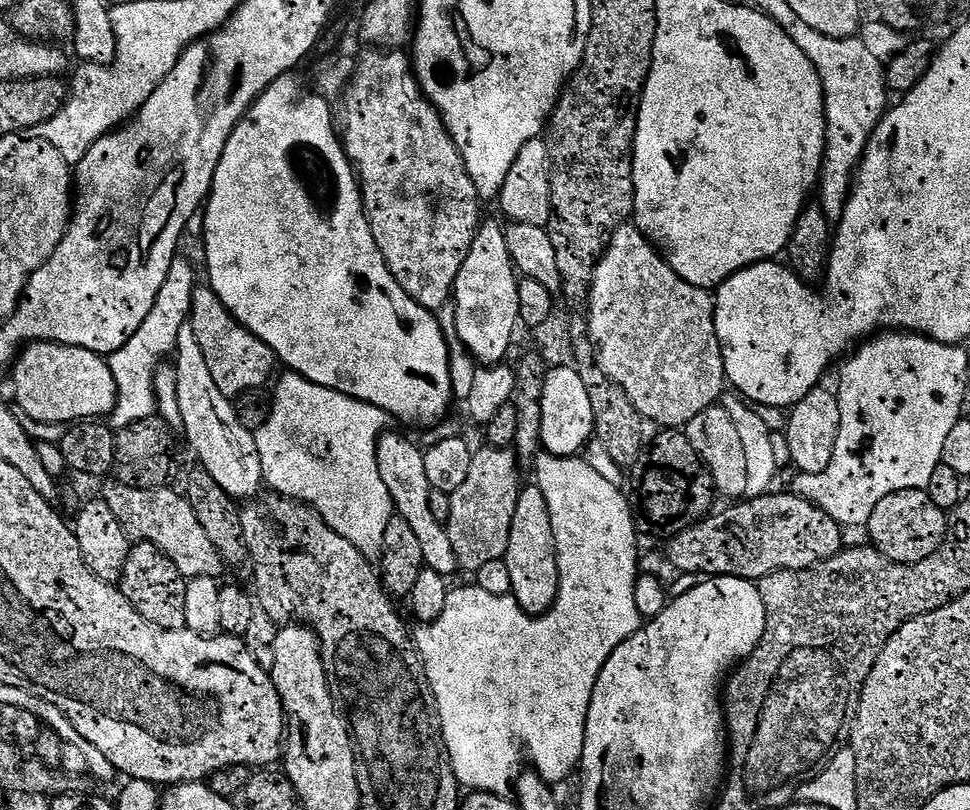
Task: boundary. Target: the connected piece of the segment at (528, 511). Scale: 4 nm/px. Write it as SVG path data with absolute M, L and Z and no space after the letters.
M525 487L514 510L514 522L510 526L510 542L504 555L506 570L510 570L512 596L522 606L527 616L542 616L556 603L558 594L558 554L554 542L554 530L550 526L550 510L542 490Z

